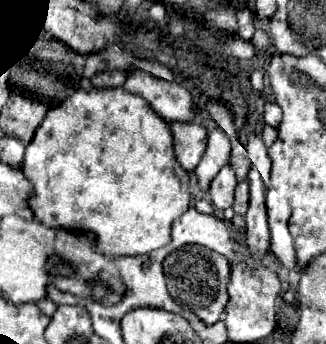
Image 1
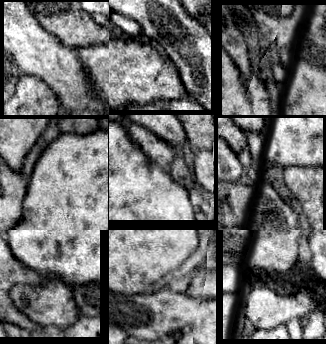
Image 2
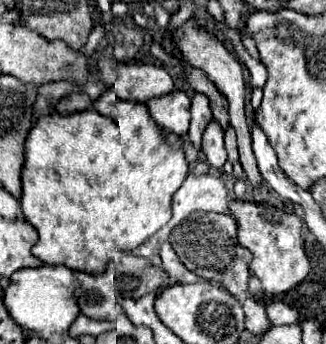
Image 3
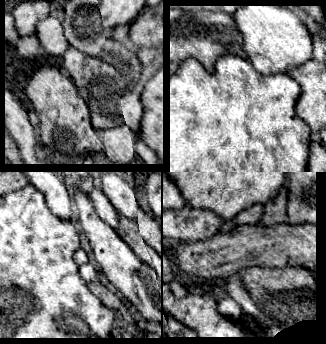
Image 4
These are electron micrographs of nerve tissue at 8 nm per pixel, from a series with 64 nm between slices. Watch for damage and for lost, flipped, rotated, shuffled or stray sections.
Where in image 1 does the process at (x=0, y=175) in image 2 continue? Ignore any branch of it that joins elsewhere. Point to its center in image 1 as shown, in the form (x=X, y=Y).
(x=3, y=190)

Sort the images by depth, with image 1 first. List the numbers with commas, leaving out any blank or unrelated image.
1, 3, 4, 2

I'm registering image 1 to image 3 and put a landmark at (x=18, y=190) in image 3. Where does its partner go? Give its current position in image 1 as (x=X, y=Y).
(x=30, y=136)

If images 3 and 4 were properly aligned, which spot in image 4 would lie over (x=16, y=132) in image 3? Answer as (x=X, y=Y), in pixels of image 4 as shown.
(x=297, y=176)

